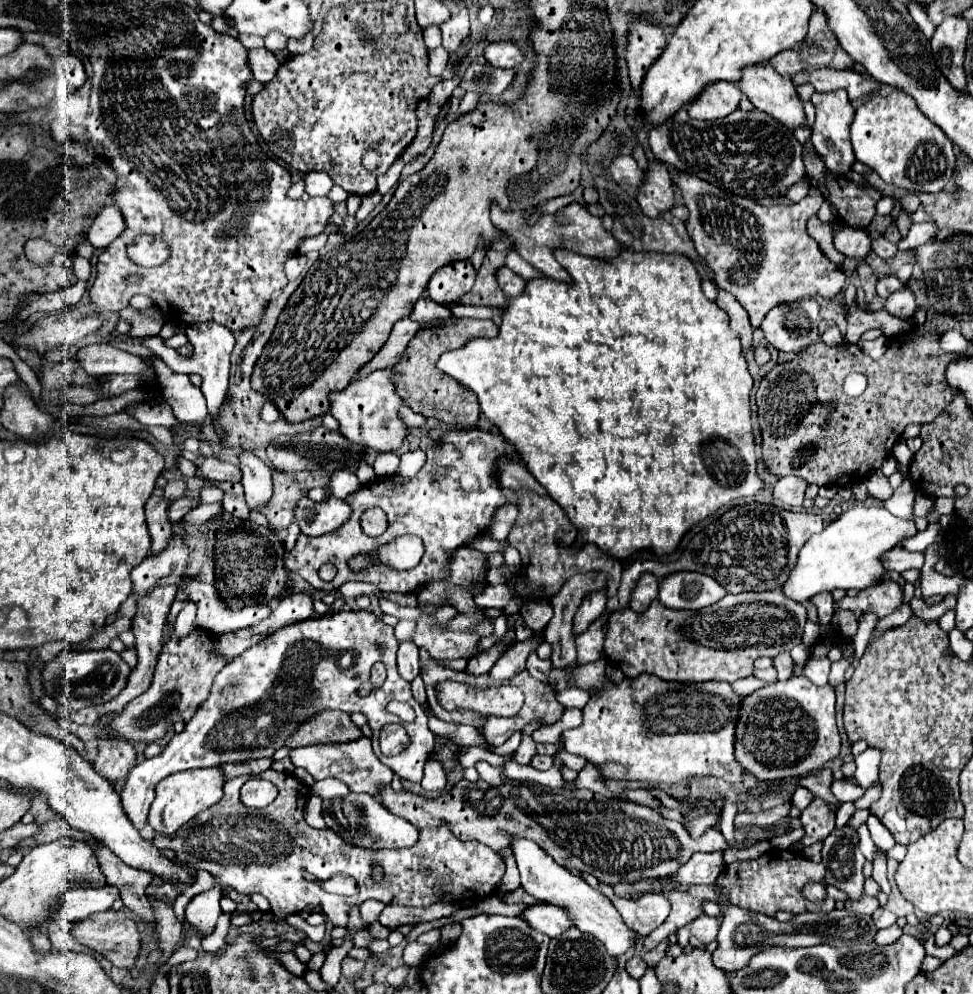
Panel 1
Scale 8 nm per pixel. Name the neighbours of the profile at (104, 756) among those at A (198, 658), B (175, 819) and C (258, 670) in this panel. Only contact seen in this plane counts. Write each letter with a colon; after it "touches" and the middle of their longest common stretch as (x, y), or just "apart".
A: touches (116, 737)
B: apart
C: touches (126, 777)

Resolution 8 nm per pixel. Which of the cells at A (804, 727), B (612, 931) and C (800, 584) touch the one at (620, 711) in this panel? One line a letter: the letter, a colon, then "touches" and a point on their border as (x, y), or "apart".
A: touches (734, 737)
B: apart
C: apart

